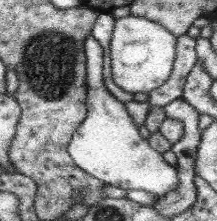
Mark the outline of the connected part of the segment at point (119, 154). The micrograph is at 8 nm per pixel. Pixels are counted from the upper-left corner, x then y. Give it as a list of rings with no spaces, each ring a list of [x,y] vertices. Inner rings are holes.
[[[88,35],[84,41],[84,52],[89,95],[87,115],[68,145],[68,152],[75,166],[105,185],[124,190],[143,190],[157,197],[172,192],[179,185],[178,168],[167,164],[162,154],[141,138],[138,126],[129,116],[125,105],[107,91],[103,77],[103,48],[92,35]]]

